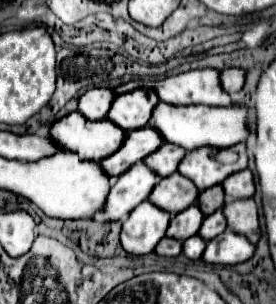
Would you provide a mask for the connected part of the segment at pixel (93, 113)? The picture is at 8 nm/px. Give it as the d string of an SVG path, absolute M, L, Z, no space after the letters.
M100 87L100 89L90 89L80 97L78 111L86 115L86 119L104 119L108 115L108 109L112 107L116 93L114 89Z

